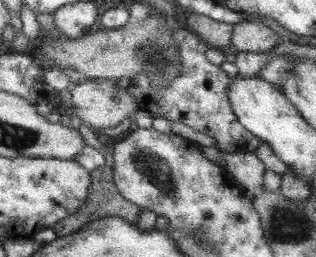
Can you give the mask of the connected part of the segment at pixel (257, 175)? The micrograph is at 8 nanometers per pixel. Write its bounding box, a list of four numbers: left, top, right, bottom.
[221,153,266,193]

